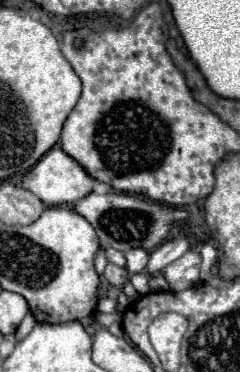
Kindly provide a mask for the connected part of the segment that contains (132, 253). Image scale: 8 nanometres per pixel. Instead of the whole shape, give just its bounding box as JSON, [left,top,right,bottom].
[124,248,148,274]

